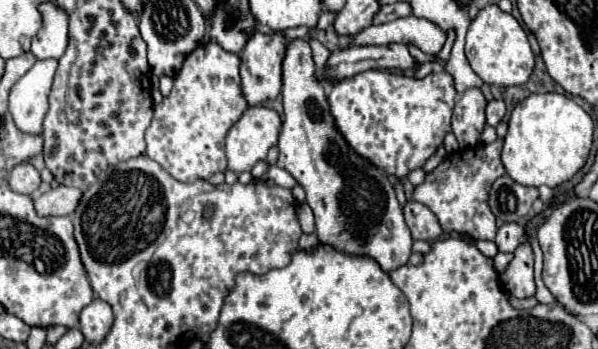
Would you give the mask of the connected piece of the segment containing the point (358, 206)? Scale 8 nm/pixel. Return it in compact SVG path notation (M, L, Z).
M293 39L287 47L283 61L281 95L285 107L285 121L283 121L283 131L279 135L281 155L277 159L277 167L289 171L305 189L307 203L315 213L315 227L317 227L315 233L319 241L347 255L371 257L381 265L383 271L391 271L405 265L411 255L413 239L403 221L403 209L395 197L395 189L387 173L383 173L383 169L379 169L377 165L371 165L371 161L363 161L363 157L359 157L359 153L355 153L347 145L347 141L343 141L339 129L335 129L335 121L331 121L331 109L327 109L327 93L323 83L317 79L317 67L307 41Z

